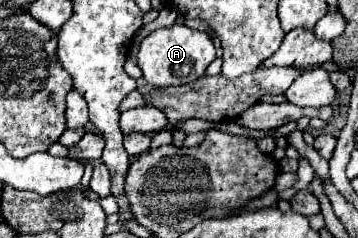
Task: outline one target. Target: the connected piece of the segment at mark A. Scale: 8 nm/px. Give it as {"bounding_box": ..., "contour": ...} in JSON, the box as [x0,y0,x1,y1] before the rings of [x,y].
{"bounding_box":[138,23,216,87],"contour":[[[174,23],[170,27],[156,29],[150,33],[138,51],[138,67],[142,69],[142,77],[152,87],[170,87],[170,85],[186,85],[204,75],[206,67],[216,59],[216,49],[208,33],[190,29],[186,25]]]}

